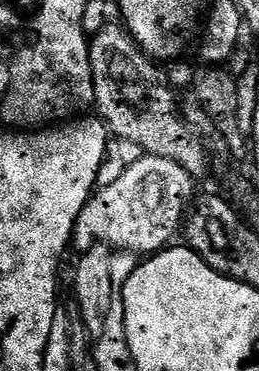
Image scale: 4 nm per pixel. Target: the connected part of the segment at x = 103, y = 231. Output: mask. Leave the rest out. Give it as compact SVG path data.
M148 154L138 157L130 168L123 169L105 189L102 187L94 191L83 206L71 241L78 253L82 254L97 245L108 245L113 250L123 252L156 254L170 247L174 243L173 235L182 231L187 209L194 199L194 177L174 160Z

